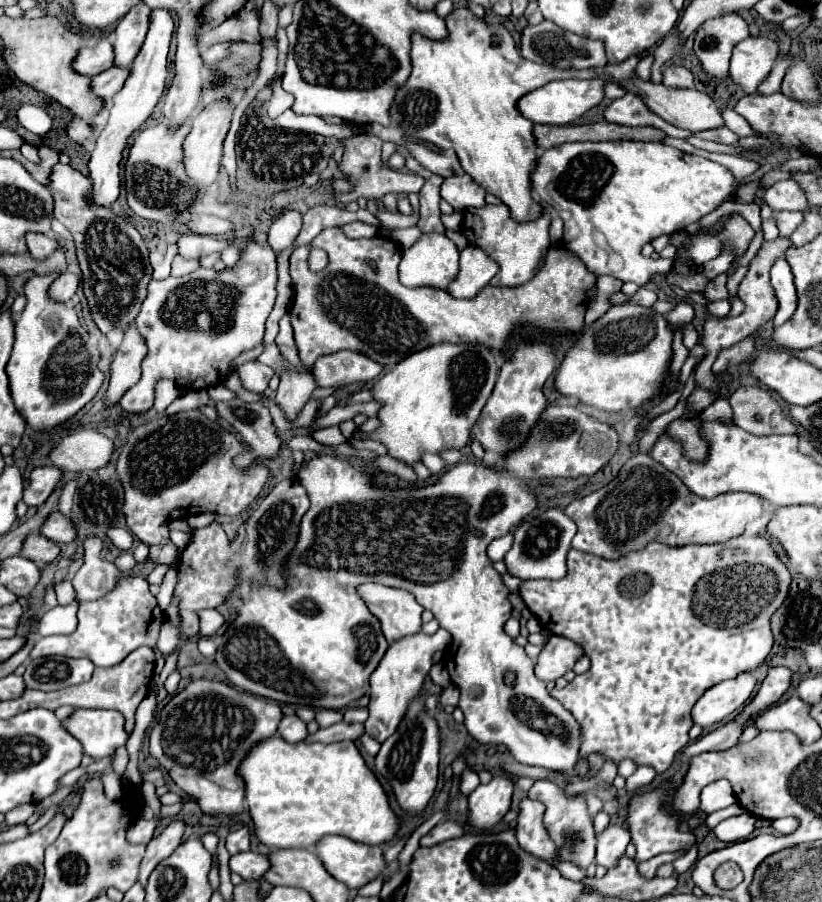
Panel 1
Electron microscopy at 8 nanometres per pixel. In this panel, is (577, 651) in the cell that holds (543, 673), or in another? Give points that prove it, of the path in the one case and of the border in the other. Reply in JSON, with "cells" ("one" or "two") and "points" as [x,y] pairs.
{"cells":"one","points":[[557,658]]}

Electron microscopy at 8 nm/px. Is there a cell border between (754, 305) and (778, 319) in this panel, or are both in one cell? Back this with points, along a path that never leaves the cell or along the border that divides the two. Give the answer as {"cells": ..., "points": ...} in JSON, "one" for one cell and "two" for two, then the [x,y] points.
{"cells":"two","points":[[772,320],[778,309],[778,300],[776,298],[774,289],[770,284],[770,270],[773,264],[775,264],[775,261],[784,256]]}

